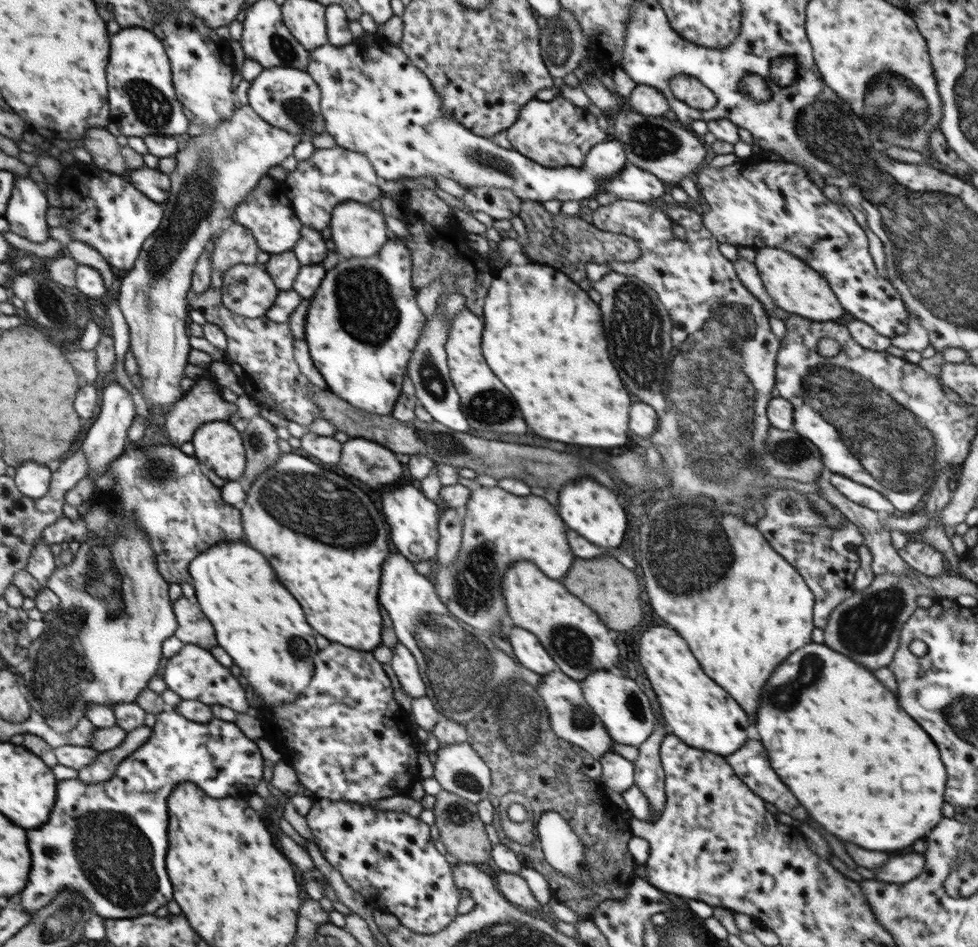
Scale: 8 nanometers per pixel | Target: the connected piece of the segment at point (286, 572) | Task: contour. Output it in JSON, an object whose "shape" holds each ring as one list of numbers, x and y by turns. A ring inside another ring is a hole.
{"shape":[[283,453,274,463,274,468,256,477,254,483,248,484,246,491,248,498,241,508,246,524,246,540,250,546,258,546,258,552,266,554,278,574,278,580,304,608,310,626,324,638,356,650,372,651,378,648,382,644,382,616,378,606,380,566,386,554,392,552,393,545,390,534,386,534,386,530,389,532,386,518,376,510,372,500,346,478,328,472,307,457,295,453],[320,496,322,506,312,506],[338,518,342,518,344,524,338,522]]}

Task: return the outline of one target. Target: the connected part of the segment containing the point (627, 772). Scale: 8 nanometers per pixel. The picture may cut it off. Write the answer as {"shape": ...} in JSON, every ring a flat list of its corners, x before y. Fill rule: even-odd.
{"shape":[[614,751,602,755,599,759,600,780,614,792,623,794,634,785,633,762]]}

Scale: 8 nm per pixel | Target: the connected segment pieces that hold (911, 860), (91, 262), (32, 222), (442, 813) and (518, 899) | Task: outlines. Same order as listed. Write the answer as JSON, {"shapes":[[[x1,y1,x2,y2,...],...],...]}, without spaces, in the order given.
{"shapes":[[[922,853,908,854,908,856,894,856,884,866,876,868,876,878,886,883,904,884,916,878,925,865]],[[72,240,69,244,62,245,62,253,72,257,78,265,94,268,102,276,106,288,115,292,118,281,114,277,114,272,112,272,110,264,95,248]],[[17,176,12,189,12,197,3,215,10,223,10,231,33,243,48,240,46,194,30,180,30,176]],[[441,790,436,796,433,808,440,837,438,844,443,851,448,851,460,863,482,864,491,857,493,844,485,830,485,824,480,821,475,802,470,802,453,792]],[[500,871,498,876,498,890,504,898,516,906,524,906,528,910,542,909,541,904,529,889,527,882,518,873]]]}

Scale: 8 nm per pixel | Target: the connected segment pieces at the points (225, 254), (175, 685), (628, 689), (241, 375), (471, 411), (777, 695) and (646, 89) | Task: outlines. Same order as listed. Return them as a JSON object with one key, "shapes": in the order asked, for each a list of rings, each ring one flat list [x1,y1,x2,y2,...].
{"shapes":[[[233,223,225,234,215,240,212,248,210,260,213,272,225,273,238,264,259,265,256,258,259,246,252,232,242,224]],[[185,644,178,654,164,661,164,665,163,680,166,683,166,688,174,691,181,699,200,701,210,706,222,705,232,709,236,714,248,710,246,692,240,686,240,682,205,647]],[[597,670,580,683,586,703,602,720,610,740,639,748,649,738,655,727,655,717,648,696,638,688,634,679,609,670]],[[208,287,204,292,189,292,191,308,202,312,205,319,219,326,227,338,228,352,226,364,237,374,239,383,246,392,259,402,261,408,278,410,289,421,298,422,304,428,318,418,323,418,318,405,309,394,318,392,299,369,294,356,294,338,288,323,279,323,268,317,246,318,226,308,222,302,223,294,218,287]],[[467,307,461,310,451,322,446,339,446,354,450,376,460,397,462,412,469,422,469,426,480,432,502,432,502,434,526,434,528,426,522,418,522,412,508,392,508,388,492,374,488,368,482,350,480,338,484,324,480,316,470,312]],[[812,641,808,646,794,650,794,654,790,654,790,658,786,658,778,666,778,670,774,670,770,682,766,684,764,708,758,710,758,724,756,724,756,728,760,732,762,744,768,750,772,768,782,778,782,782,794,792,794,796,798,796,800,804,812,814,812,818,816,822,820,822,828,832,836,834,842,840,854,842,854,844,858,844,858,846,862,846,866,850,880,850,880,852,904,850,904,848,908,848,908,844,914,844,916,840,920,840,922,836,926,836,943,818,942,806,946,802,944,793,948,777,946,767,942,762,936,744,912,720,912,716,906,714,900,708,898,698,894,696,894,692,890,692,882,682,878,682,876,676,870,670,862,668,860,664,852,662,850,658,846,658,844,654,832,650,825,644]],[[638,84,631,92,628,108,647,117,662,117,669,110,666,97,654,86]]]}

